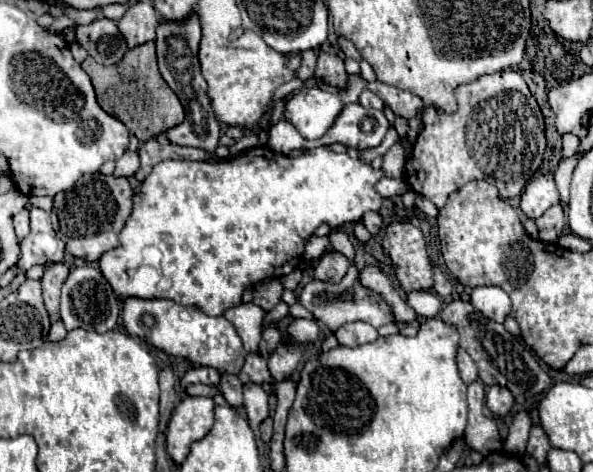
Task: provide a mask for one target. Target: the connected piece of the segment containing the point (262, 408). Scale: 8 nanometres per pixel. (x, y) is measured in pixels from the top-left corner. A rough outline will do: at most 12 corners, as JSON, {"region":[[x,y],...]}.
{"region":[[256,383],[244,385],[244,407],[264,451],[258,425],[268,417],[268,393]]}

